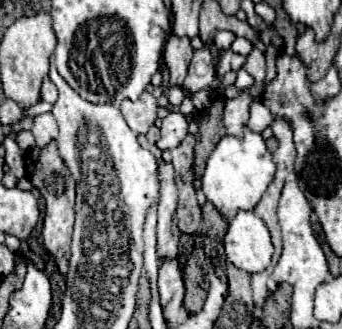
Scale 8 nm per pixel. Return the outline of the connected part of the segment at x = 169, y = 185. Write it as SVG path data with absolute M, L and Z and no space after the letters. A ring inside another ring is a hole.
M167 162L159 164L161 198L159 198L159 222L157 222L157 256L163 260L177 258L179 228L177 228L177 188L173 182L173 166Z

